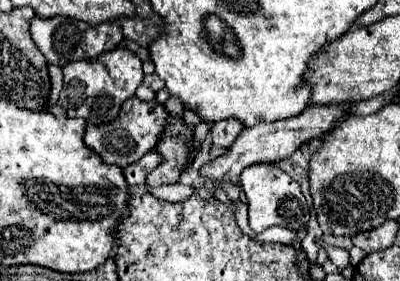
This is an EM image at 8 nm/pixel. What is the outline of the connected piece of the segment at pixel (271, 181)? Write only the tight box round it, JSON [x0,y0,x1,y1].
[240,163,310,233]

